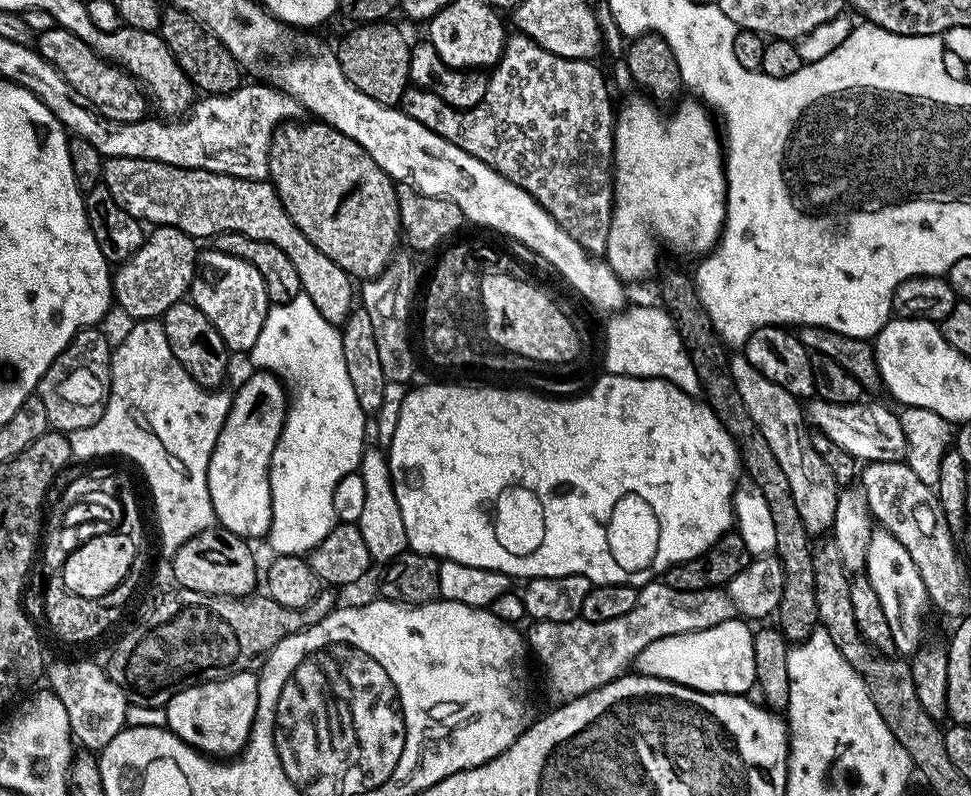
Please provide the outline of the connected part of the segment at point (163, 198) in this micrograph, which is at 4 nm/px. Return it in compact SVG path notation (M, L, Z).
M107 158L102 184L114 194L114 202L118 202L126 214L149 225L177 228L193 238L237 232L278 246L278 250L294 262L294 270L298 270L301 293L318 306L318 314L322 314L326 322L340 326L351 314L354 307L353 278L302 234L268 180L243 180L197 168L170 166L157 160Z

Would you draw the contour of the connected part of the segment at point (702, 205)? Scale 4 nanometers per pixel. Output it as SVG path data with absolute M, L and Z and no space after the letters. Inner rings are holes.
M639 95L619 105L614 116L614 148L619 160L614 168L612 225L604 256L621 282L644 280L655 270L660 240L676 252L711 252L724 233L728 209L726 152L717 125L712 125L713 113L699 99L687 98L675 105L672 116L664 117L647 95Z

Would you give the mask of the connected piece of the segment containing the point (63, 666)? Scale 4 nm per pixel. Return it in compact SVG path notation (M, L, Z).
M56 660L47 665L46 680L49 680L51 691L55 692L58 698L62 698L62 706L66 706L66 714L70 714L70 726L77 745L88 750L103 750L116 735L125 728L124 715L129 703L124 692L112 679L107 671L100 668L92 660Z

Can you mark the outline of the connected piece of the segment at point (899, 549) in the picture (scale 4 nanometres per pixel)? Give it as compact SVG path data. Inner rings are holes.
M883 530L873 531L866 550L864 572L874 586L874 594L878 594L878 602L882 602L882 611L886 613L886 623L890 626L890 638L894 638L896 652L908 658L921 651L924 615L930 612L930 601L926 582L922 582L922 574L918 574L918 566L914 566L914 558L910 558L906 546L902 546L894 534Z

